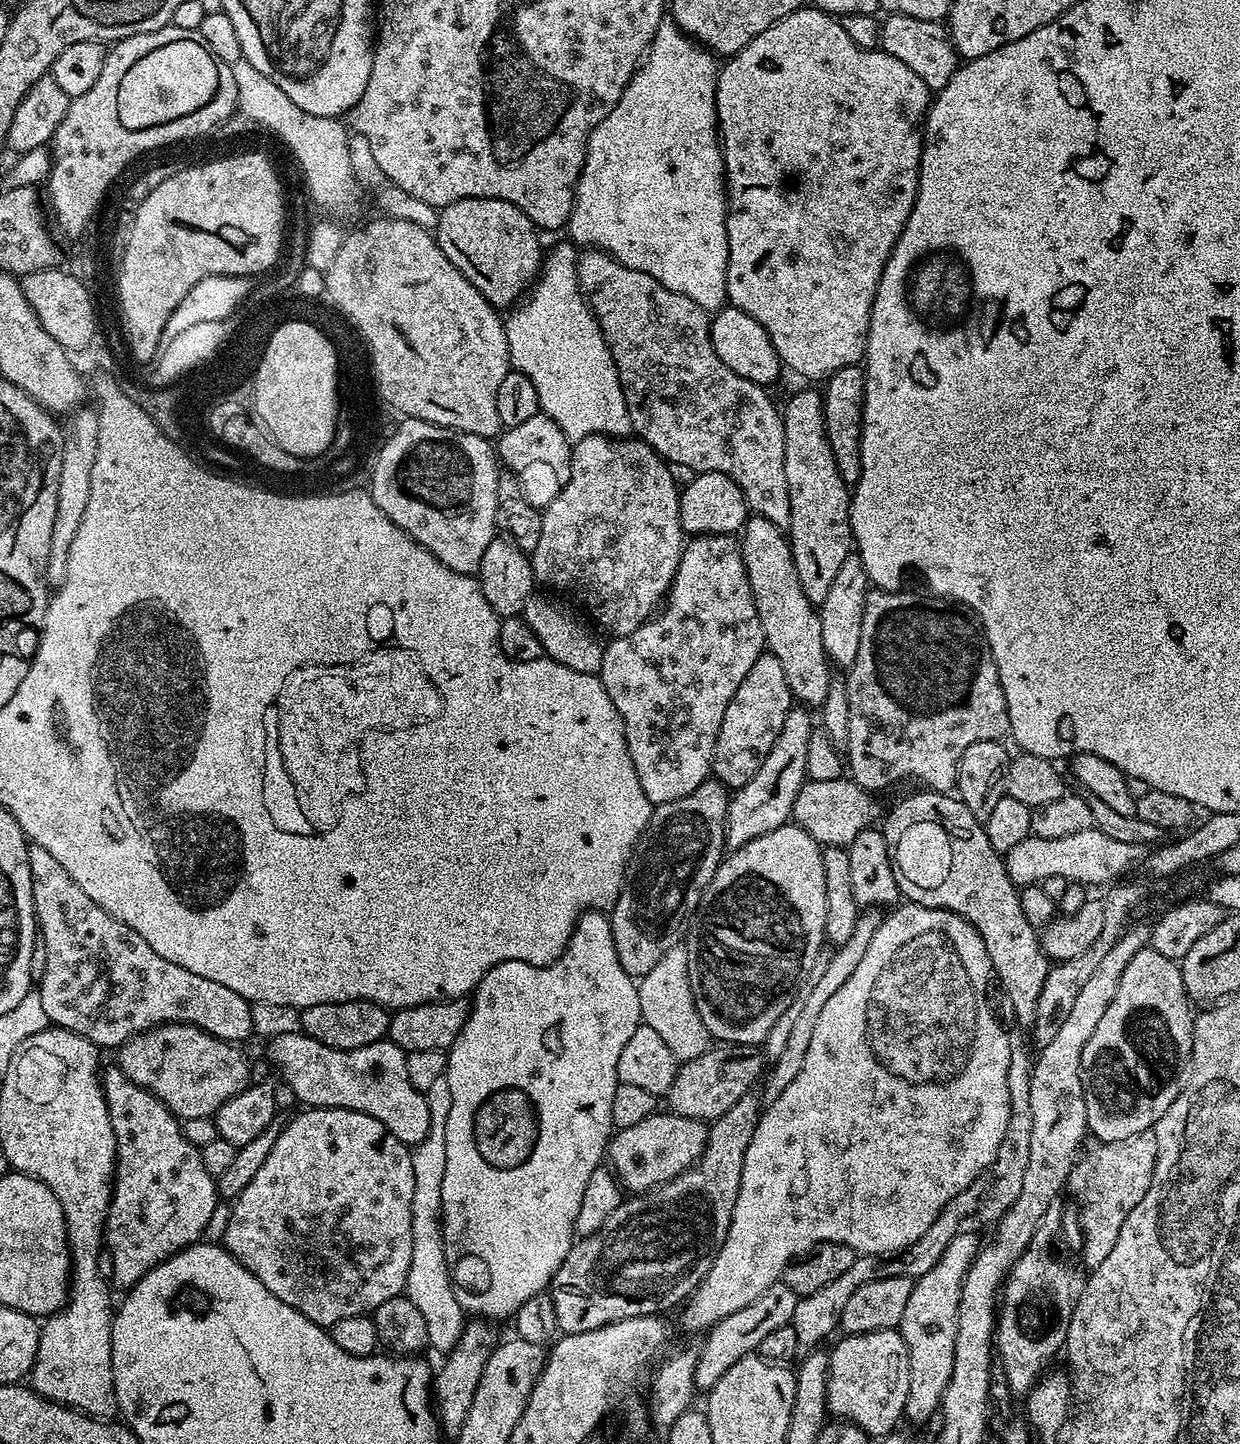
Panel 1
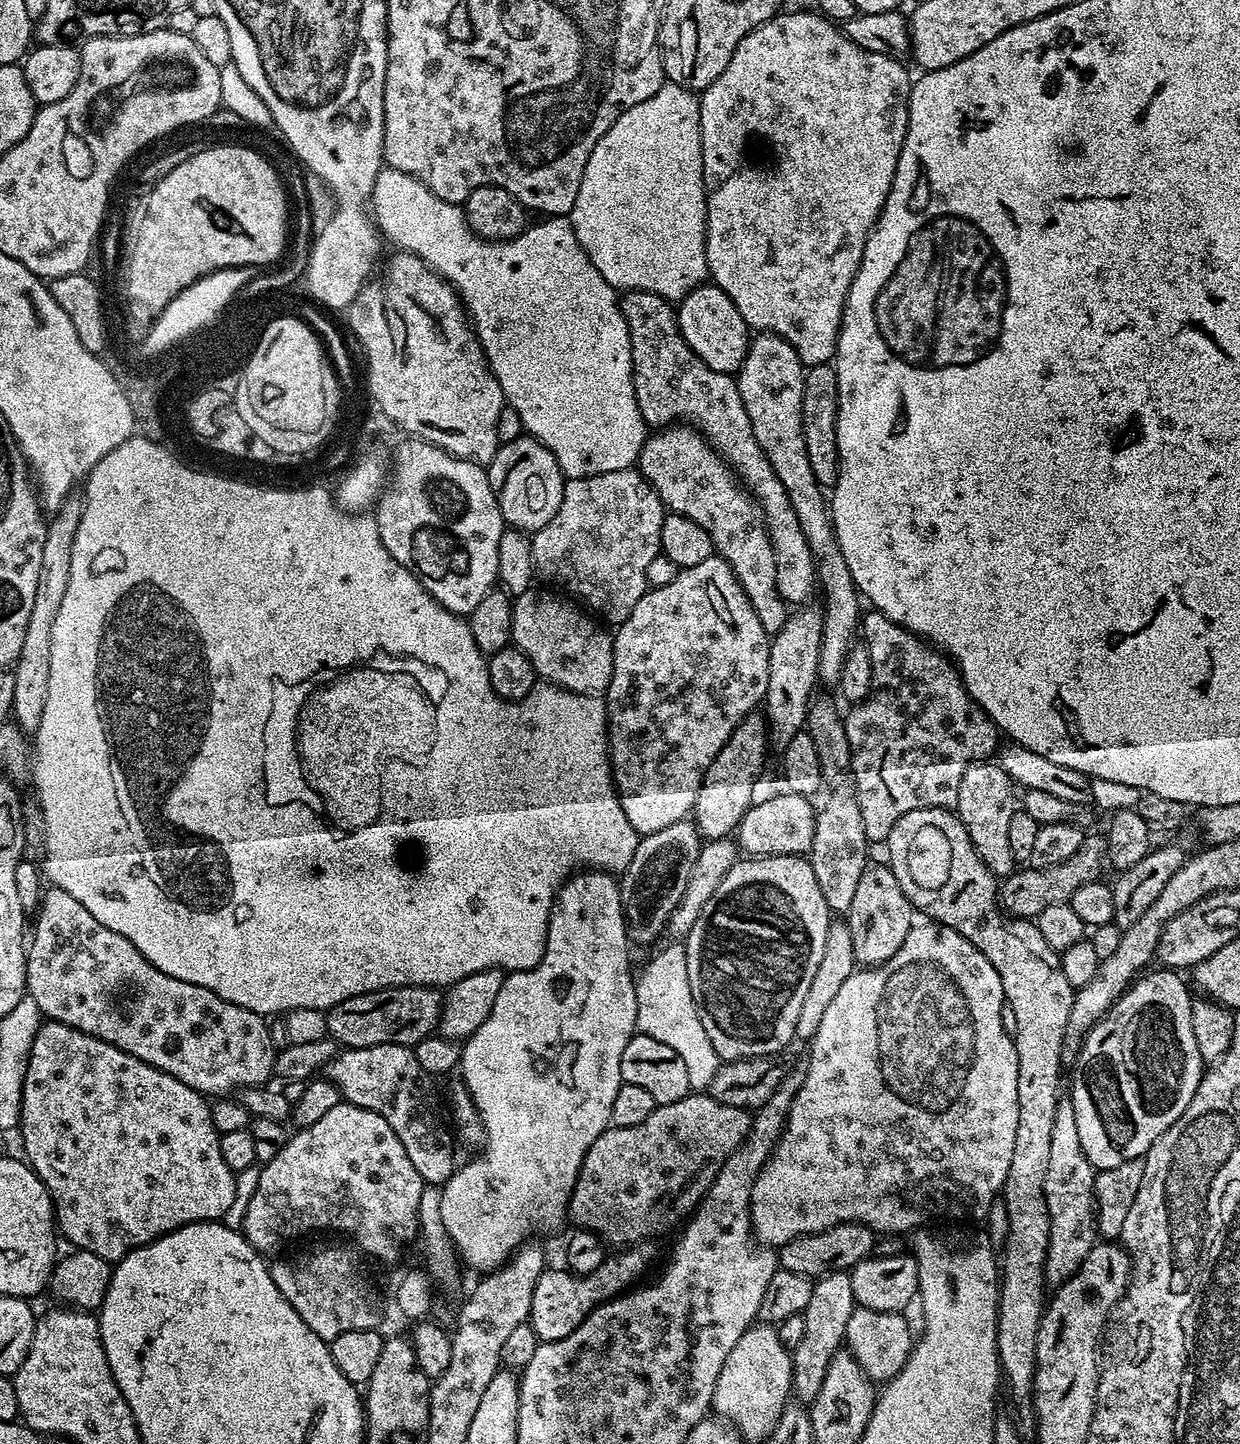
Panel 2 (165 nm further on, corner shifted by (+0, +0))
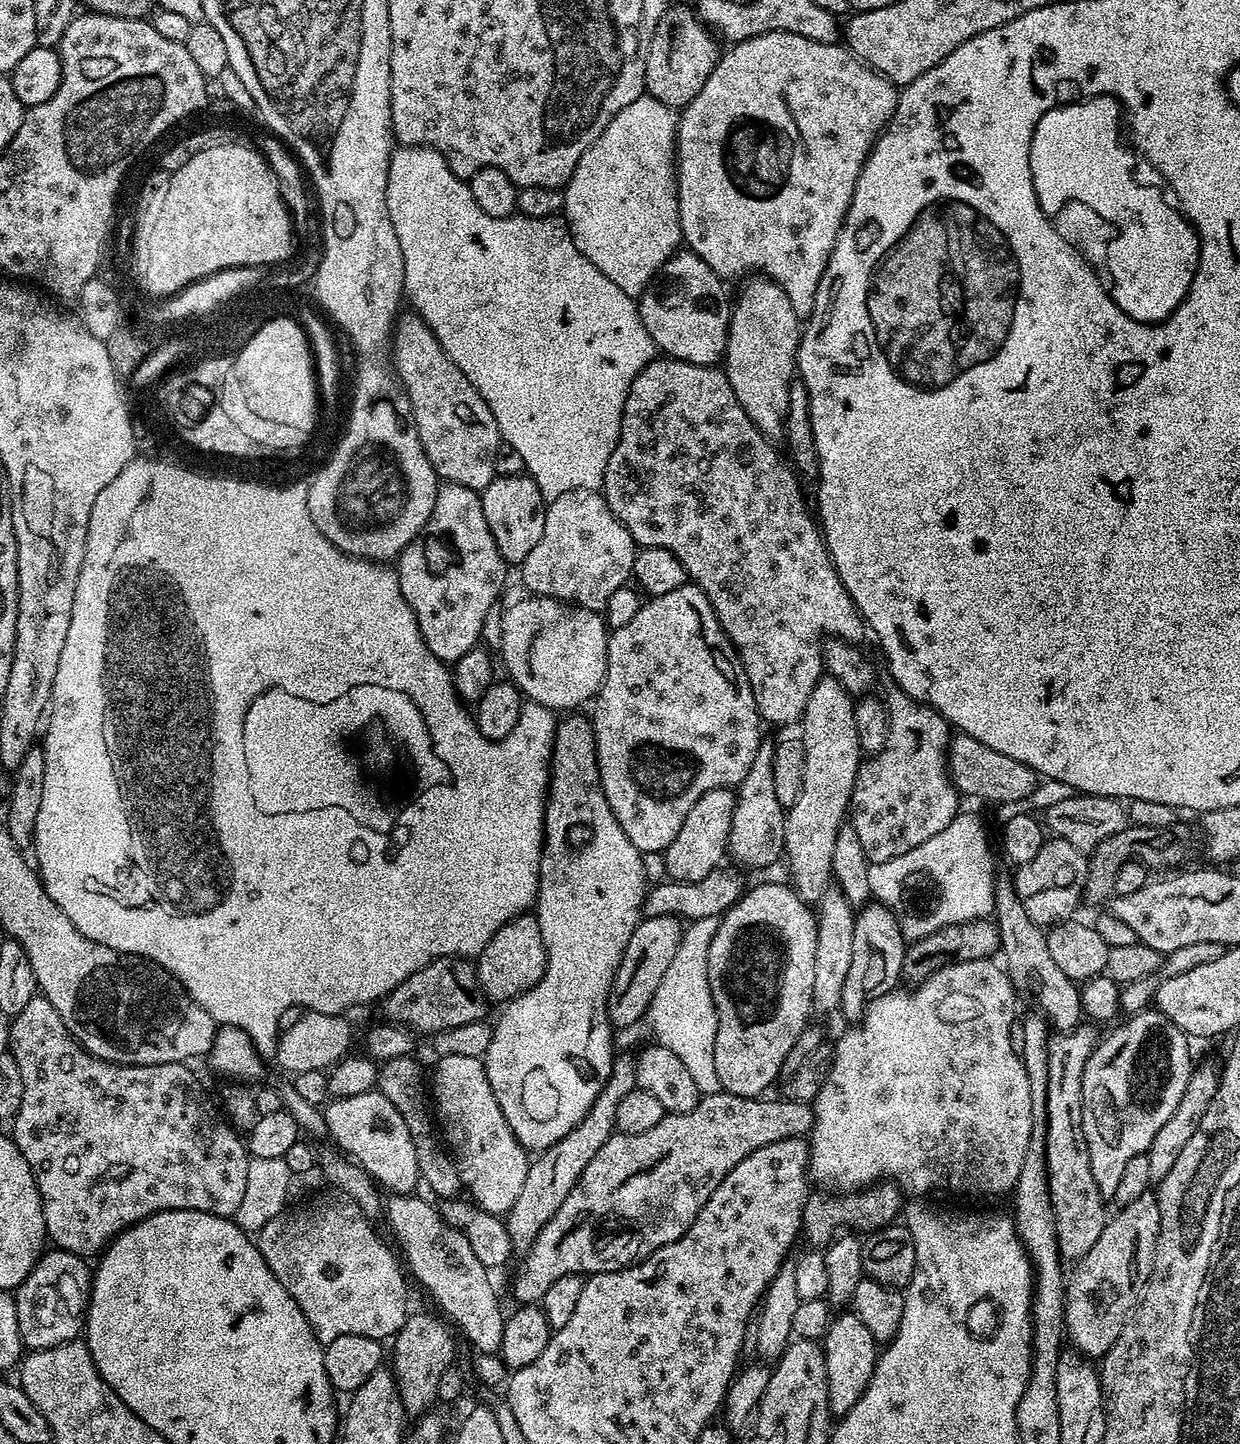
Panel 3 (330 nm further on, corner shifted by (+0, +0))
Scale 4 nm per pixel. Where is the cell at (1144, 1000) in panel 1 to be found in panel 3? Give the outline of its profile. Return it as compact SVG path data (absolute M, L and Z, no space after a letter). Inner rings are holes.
M1145 1010L1129 1015L1125 1020L1128 1021L1121 1028L1114 1029L1093 1048L1082 1078L1084 1137L1088 1143L1094 1182L1098 1182L1098 1190L1105 1198L1115 1197L1118 1182L1130 1158L1145 1155L1150 1142L1154 1142L1154 1134L1158 1134L1170 1114L1178 1110L1178 1102L1182 1102L1182 1094L1186 1094L1186 1082L1190 1082L1194 1067L1194 1059L1188 1053L1189 1037L1160 1011Z

